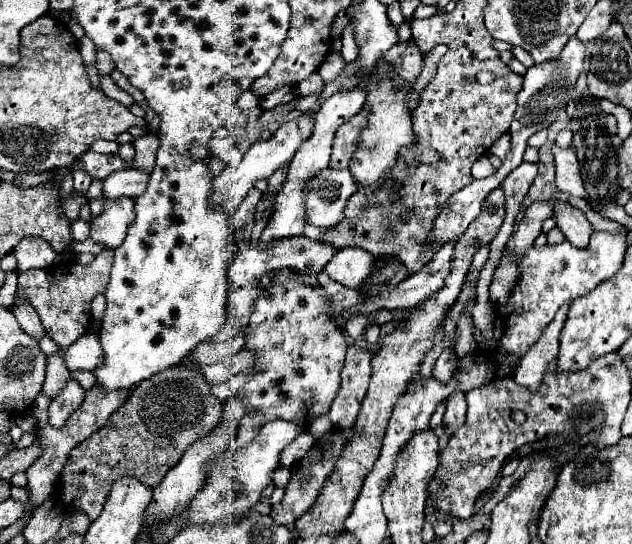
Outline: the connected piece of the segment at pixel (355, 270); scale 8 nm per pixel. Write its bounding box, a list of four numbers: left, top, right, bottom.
[324,248,370,288]

